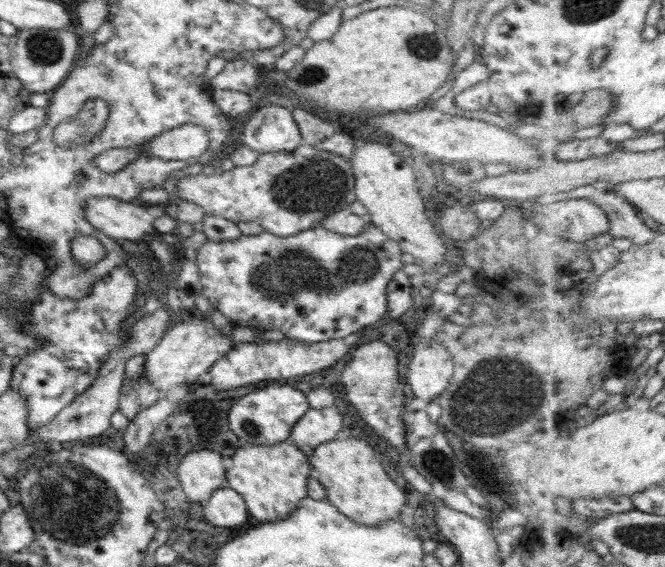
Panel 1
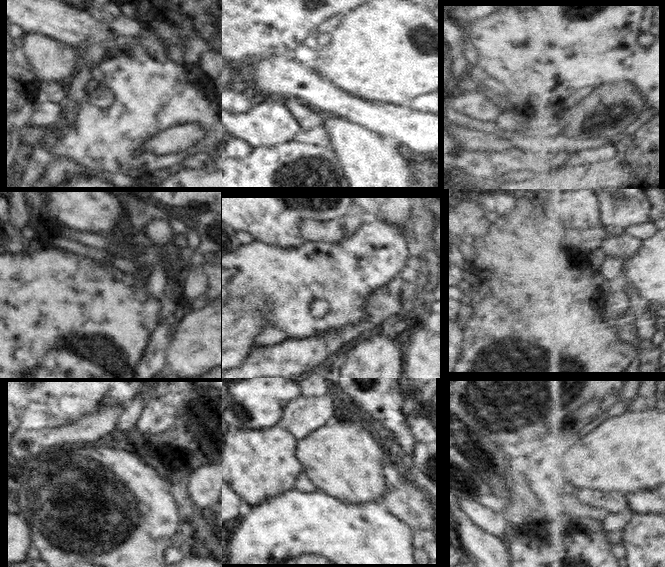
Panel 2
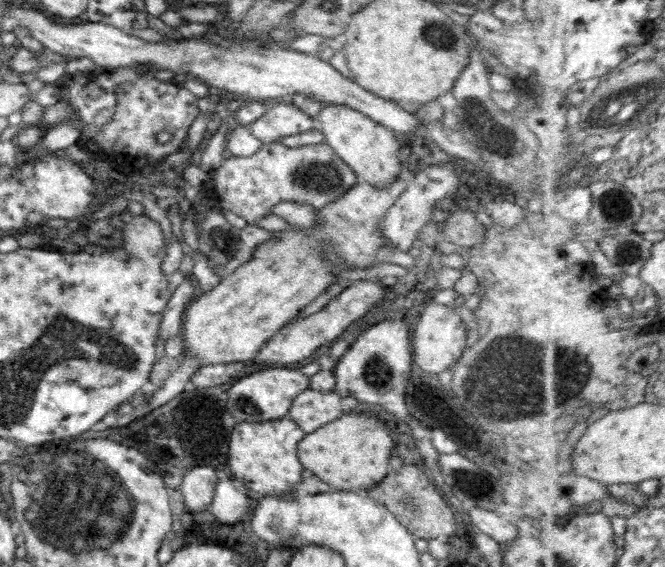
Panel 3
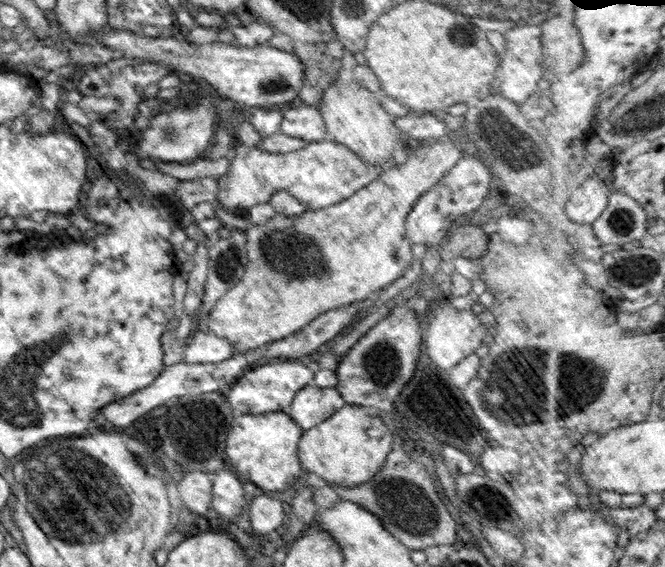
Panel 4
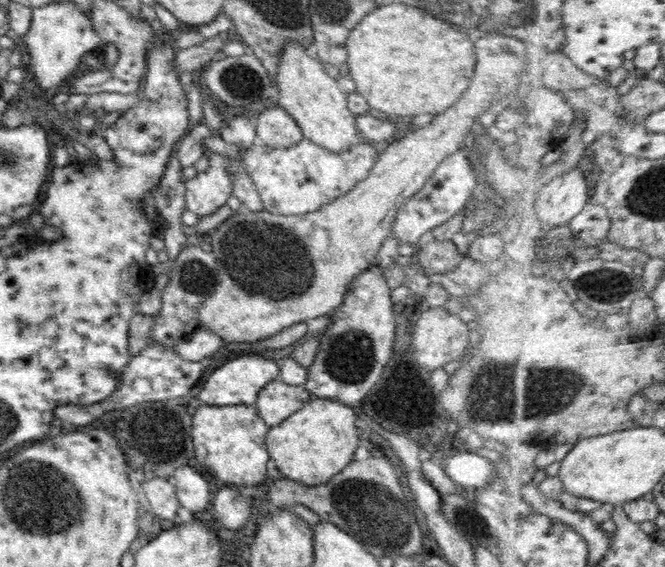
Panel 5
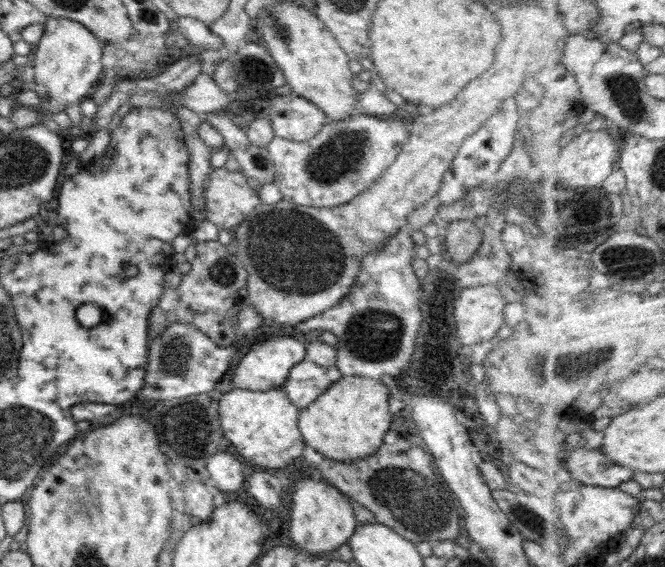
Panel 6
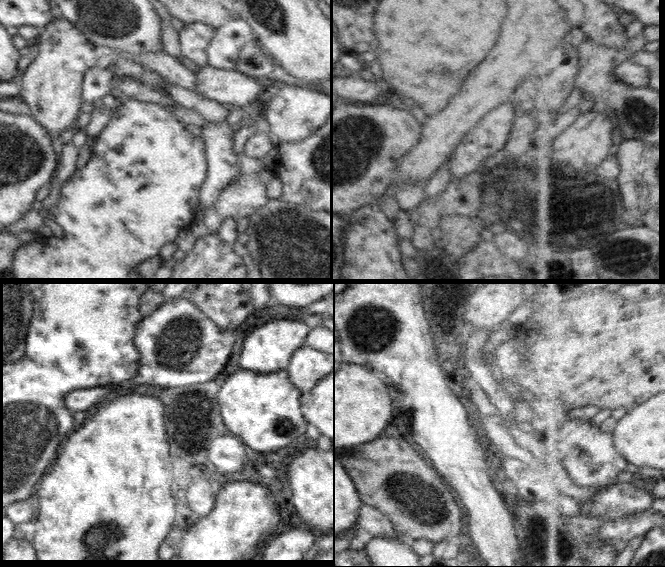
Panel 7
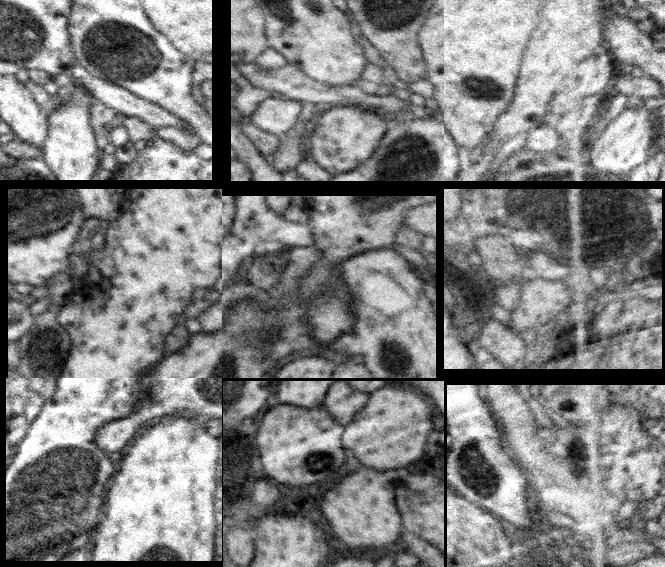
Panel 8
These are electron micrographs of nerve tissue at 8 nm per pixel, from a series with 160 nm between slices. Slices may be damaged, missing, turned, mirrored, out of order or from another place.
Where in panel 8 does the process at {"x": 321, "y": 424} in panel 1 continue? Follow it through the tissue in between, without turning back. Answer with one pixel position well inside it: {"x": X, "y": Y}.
{"x": 342, "y": 402}

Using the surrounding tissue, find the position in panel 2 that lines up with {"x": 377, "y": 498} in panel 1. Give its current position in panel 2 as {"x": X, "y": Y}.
{"x": 369, "y": 494}

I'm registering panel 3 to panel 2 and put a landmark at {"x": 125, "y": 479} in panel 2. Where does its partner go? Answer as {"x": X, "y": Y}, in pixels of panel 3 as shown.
{"x": 117, "y": 476}

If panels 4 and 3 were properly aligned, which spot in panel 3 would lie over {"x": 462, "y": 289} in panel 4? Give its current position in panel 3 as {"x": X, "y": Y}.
{"x": 456, "y": 279}

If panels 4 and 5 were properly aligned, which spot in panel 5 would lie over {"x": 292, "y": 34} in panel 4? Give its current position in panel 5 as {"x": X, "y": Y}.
{"x": 264, "y": 40}

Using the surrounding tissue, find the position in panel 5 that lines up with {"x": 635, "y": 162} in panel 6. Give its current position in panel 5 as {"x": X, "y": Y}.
{"x": 616, "y": 190}

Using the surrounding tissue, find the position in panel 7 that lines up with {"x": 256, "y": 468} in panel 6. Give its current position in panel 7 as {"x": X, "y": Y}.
{"x": 259, "y": 460}

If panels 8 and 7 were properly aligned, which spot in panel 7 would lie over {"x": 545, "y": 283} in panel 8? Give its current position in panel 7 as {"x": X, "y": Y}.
{"x": 510, "y": 266}

